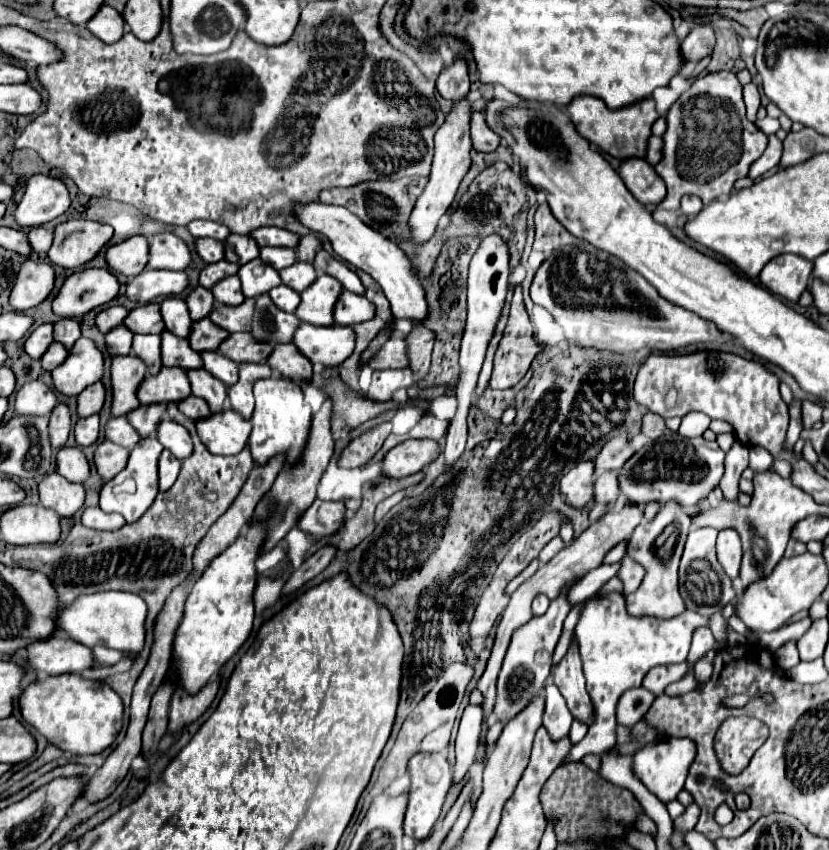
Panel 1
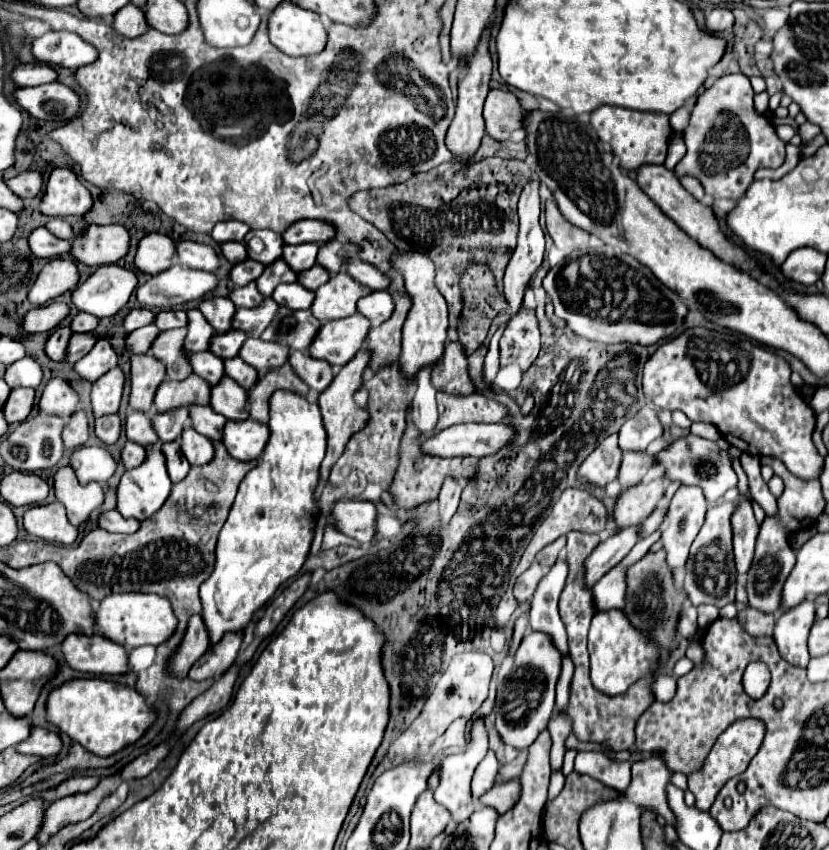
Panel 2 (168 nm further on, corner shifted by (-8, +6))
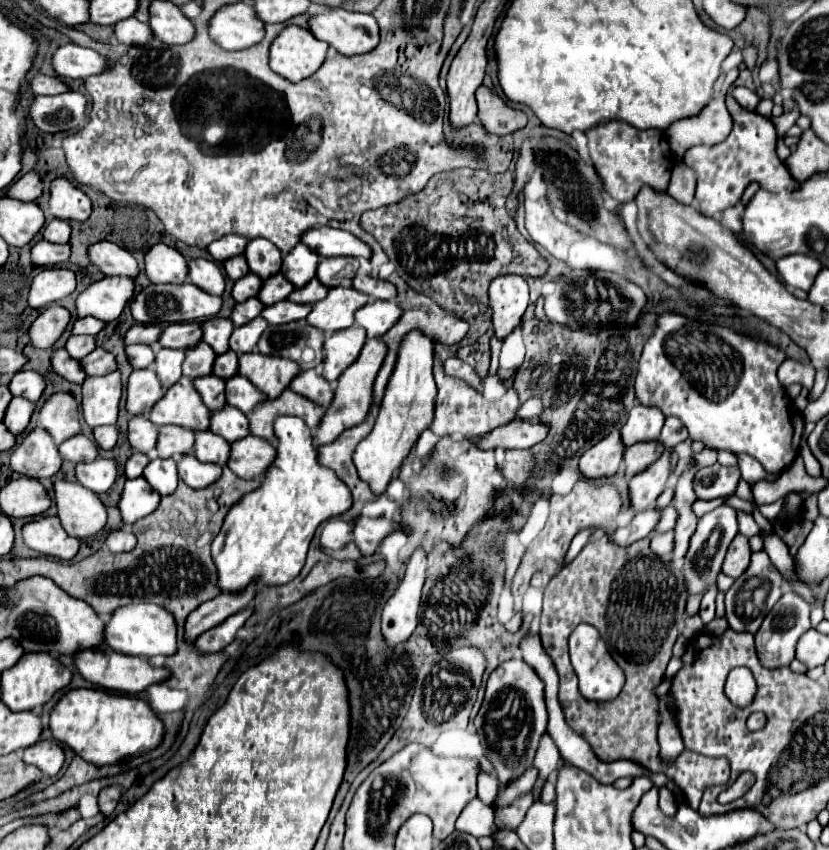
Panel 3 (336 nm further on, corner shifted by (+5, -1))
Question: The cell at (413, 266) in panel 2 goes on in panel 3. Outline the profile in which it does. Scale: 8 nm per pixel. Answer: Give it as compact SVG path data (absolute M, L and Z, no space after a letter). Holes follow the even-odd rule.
M412 329L410 333L406 333L400 341L398 359L388 379L384 399L378 407L376 425L354 453L354 465L360 477L368 481L368 485L374 489L374 493L386 491L386 485L394 469L402 465L418 435L424 429L428 429L432 421L432 409L434 409L434 397L436 397L432 365L434 365L434 345L430 337L426 337L420 329Z

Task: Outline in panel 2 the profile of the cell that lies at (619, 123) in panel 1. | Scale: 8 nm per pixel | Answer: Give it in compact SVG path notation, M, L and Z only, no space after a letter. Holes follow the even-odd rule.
M601 106L591 114L591 124L597 136L611 146L613 154L619 158L621 168L625 170L637 172L643 164L663 164L667 158L667 146L673 134L667 114L649 114L627 108Z

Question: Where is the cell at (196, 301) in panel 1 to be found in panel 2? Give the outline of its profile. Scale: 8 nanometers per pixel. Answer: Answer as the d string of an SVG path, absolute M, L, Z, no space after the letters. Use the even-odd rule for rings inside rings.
M211 298L203 300L199 304L199 310L205 316L205 320L215 328L217 334L225 334L231 330L233 314L237 308L231 304L229 298Z

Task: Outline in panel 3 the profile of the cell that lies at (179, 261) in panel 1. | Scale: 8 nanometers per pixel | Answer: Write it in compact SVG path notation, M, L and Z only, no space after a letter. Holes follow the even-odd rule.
M204 257L188 259L188 279L212 295L224 293L224 275L220 267Z

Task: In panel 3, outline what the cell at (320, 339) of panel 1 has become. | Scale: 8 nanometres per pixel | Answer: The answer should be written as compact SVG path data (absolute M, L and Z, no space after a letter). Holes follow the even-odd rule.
M358 325L334 331L324 341L324 361L322 361L324 373L322 375L328 381L336 381L340 373L358 357L364 341L366 341L366 333Z

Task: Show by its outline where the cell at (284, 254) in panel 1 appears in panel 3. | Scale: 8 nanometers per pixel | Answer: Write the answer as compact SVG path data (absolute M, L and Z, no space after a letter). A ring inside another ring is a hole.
M296 245L282 261L282 275L296 287L306 285L314 275L316 275L316 265L318 265L316 253L312 253L306 245Z

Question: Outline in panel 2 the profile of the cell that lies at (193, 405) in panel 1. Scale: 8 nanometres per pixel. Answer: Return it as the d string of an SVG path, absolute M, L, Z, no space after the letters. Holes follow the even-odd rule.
M191 406L189 412L191 412L193 428L199 434L207 436L213 442L221 442L221 430L223 430L223 426L227 422L225 416L213 412L211 406Z

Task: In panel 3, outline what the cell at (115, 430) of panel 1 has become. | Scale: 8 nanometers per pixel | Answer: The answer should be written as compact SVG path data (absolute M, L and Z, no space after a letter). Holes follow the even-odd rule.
M136 415L128 421L128 441L134 451L148 453L150 449L154 449L156 437L158 437L158 427L152 425L148 417Z

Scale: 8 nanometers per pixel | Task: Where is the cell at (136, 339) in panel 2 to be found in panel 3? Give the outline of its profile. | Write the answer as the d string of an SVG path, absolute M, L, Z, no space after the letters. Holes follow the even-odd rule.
M128 345L126 357L134 369L146 369L154 361L154 349L150 345Z

